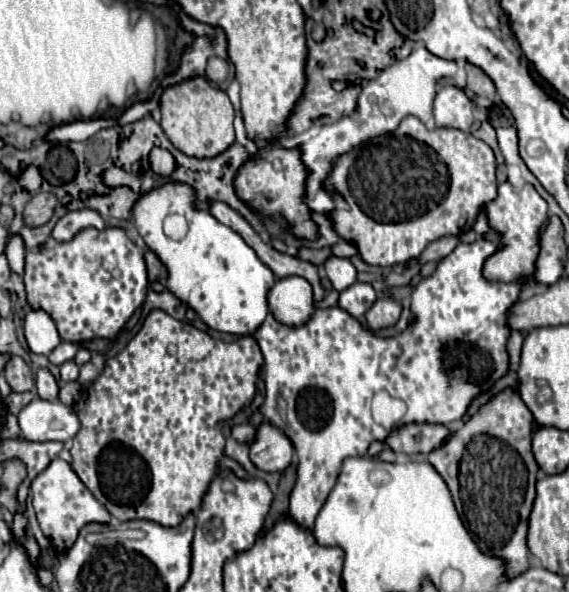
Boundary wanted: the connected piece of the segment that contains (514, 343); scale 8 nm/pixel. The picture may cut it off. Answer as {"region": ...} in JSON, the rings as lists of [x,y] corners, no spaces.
{"region":[[[512,332],[506,344],[506,352],[510,354],[510,370],[516,372],[518,364],[520,364],[520,346],[522,346],[522,332]]]}

